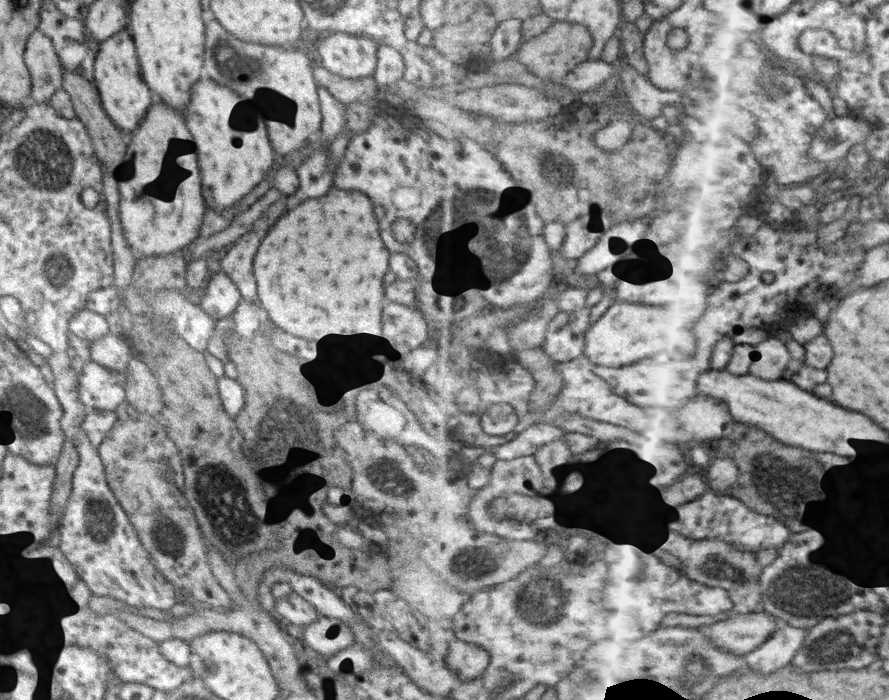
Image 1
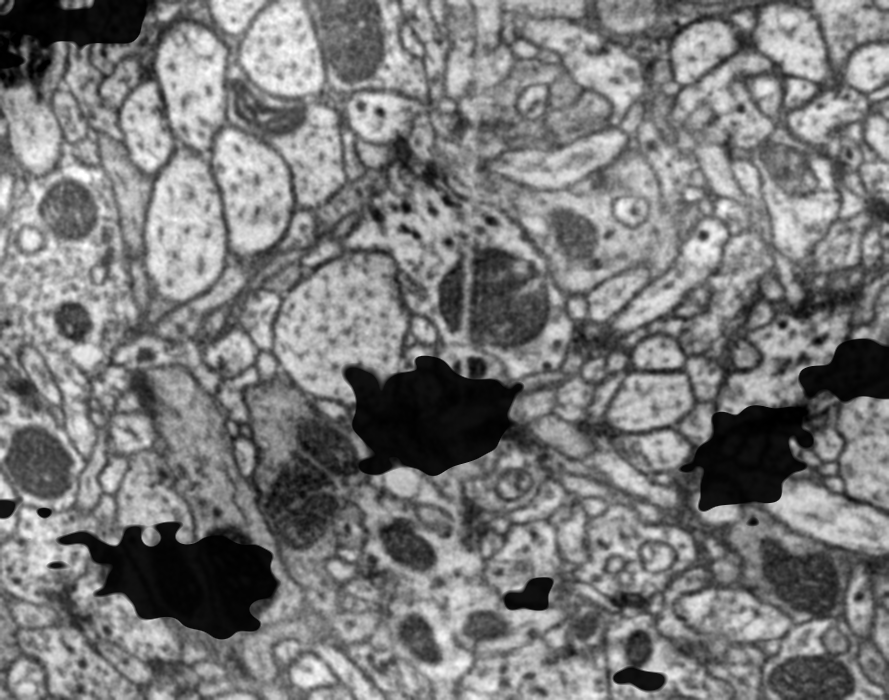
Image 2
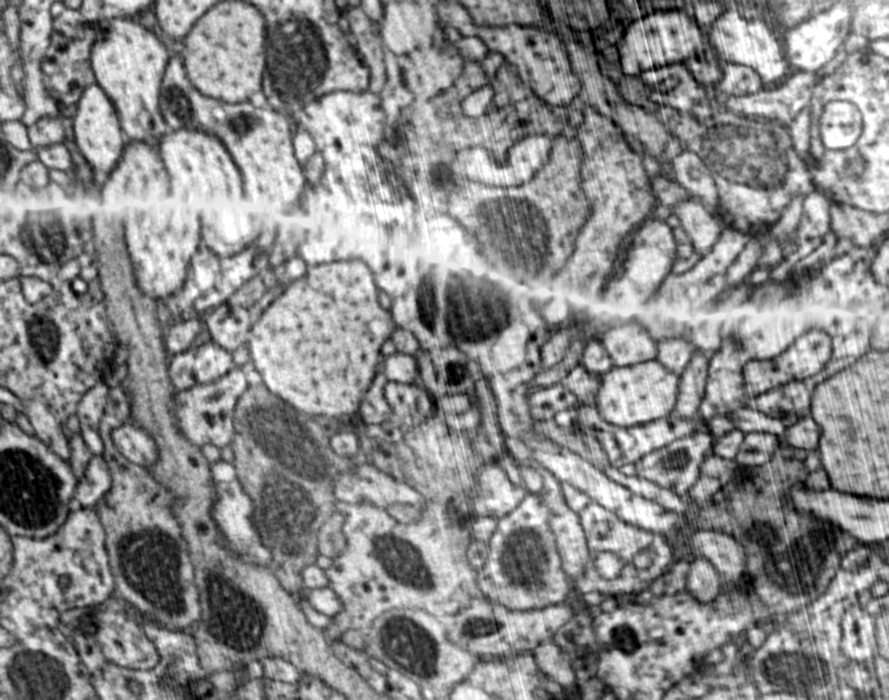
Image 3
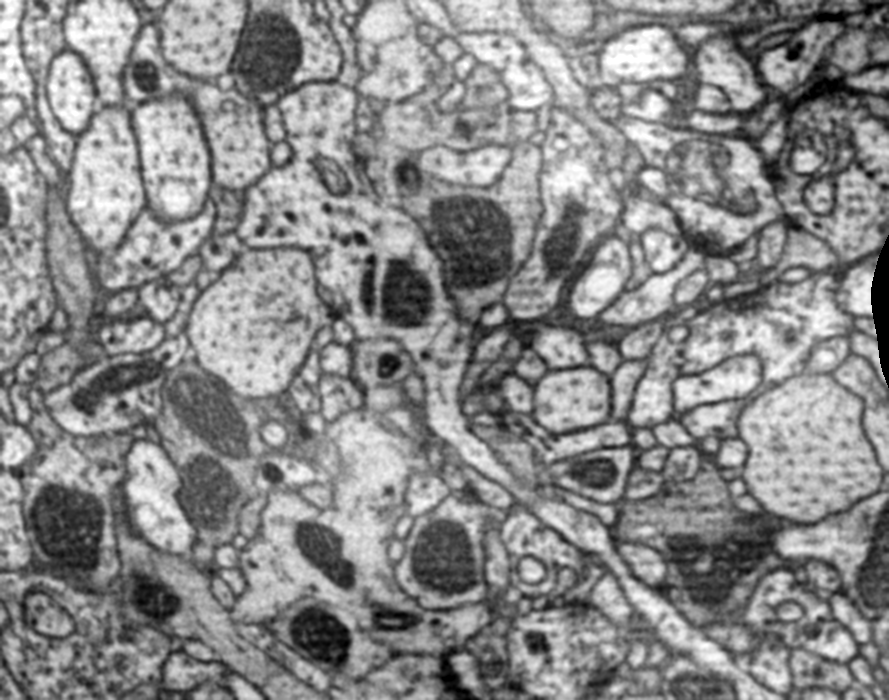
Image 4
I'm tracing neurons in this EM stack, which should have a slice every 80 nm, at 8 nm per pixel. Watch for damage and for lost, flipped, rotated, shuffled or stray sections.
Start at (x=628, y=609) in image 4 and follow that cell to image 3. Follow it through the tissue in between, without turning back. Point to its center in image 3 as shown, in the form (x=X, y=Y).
(x=705, y=582)

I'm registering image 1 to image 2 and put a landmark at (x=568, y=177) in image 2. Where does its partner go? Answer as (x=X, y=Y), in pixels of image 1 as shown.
(x=544, y=111)

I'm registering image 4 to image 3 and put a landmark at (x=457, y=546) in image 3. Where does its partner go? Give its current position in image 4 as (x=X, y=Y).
(x=377, y=539)

